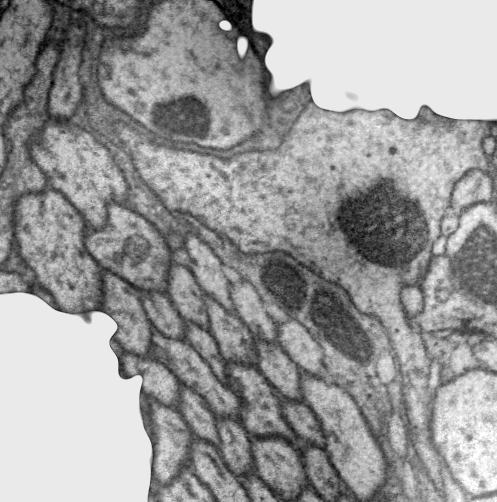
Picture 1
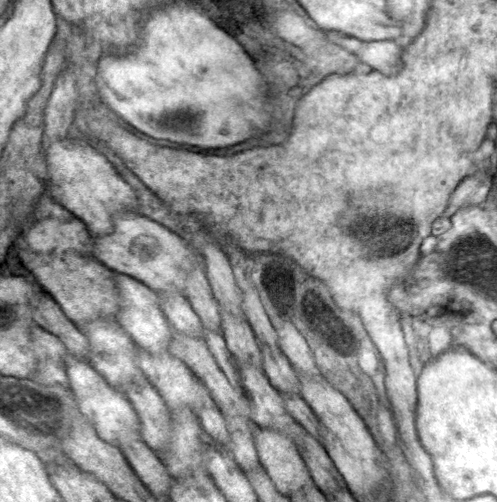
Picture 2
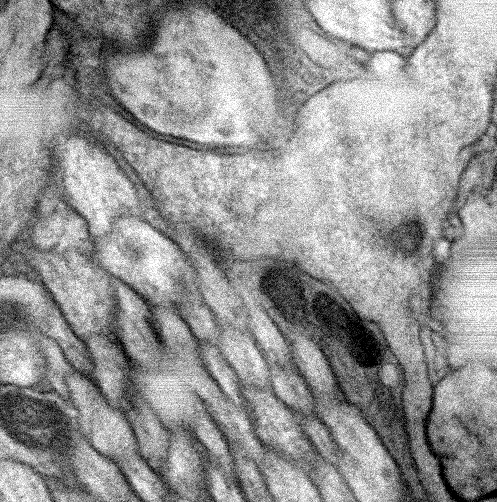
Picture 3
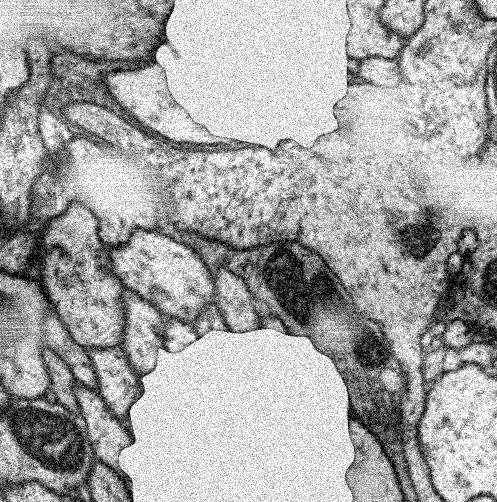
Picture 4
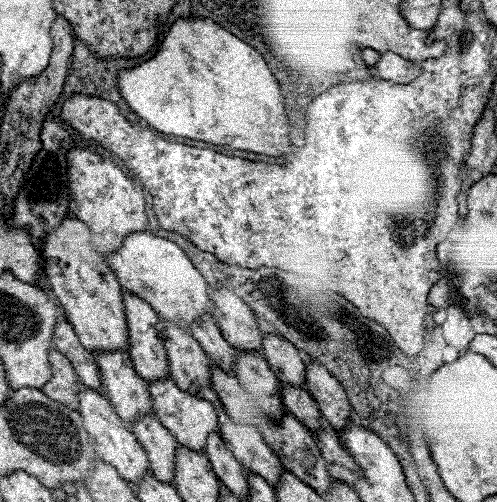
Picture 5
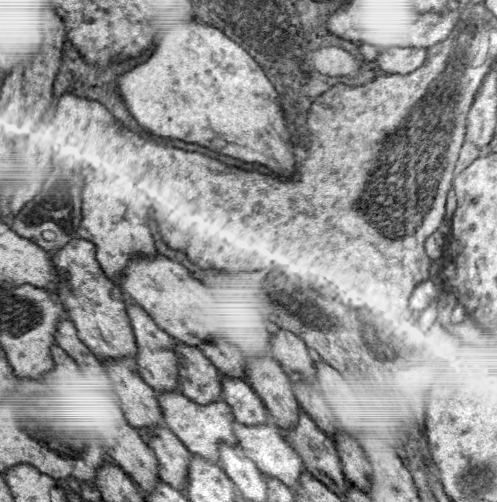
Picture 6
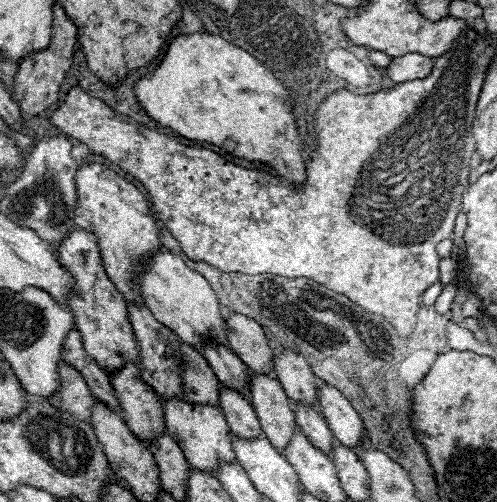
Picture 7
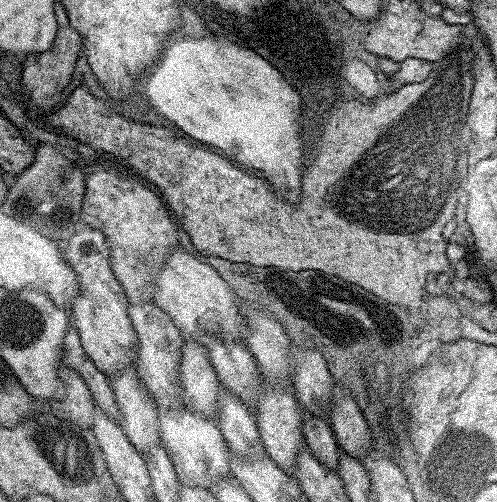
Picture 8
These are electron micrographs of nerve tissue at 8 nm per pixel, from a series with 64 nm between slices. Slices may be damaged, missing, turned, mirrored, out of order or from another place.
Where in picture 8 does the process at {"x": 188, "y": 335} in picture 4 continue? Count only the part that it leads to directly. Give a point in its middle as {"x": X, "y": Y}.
{"x": 201, "y": 391}

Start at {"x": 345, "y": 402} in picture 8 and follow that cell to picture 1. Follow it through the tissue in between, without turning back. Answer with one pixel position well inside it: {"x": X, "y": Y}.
{"x": 299, "y": 344}

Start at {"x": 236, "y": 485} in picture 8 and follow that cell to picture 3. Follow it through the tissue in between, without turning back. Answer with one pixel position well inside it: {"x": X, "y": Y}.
{"x": 208, "y": 433}

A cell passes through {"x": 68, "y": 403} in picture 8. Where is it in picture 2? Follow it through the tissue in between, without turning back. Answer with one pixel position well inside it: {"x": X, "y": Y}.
{"x": 50, "y": 373}

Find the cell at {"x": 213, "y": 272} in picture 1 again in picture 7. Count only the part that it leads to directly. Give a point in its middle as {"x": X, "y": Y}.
{"x": 247, "y": 339}

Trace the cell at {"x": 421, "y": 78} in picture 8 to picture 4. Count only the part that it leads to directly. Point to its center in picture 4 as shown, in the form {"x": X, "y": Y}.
{"x": 379, "y": 72}

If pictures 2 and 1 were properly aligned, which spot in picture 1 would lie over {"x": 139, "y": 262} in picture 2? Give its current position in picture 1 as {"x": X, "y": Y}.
{"x": 130, "y": 264}

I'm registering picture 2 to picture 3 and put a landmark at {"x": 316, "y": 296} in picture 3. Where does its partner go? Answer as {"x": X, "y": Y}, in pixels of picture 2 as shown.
{"x": 304, "y": 294}

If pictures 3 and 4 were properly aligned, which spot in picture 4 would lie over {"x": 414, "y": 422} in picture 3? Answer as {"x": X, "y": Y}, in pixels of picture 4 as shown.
{"x": 409, "y": 426}

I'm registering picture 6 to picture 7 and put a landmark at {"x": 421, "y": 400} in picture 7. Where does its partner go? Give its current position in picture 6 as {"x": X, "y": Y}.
{"x": 425, "y": 407}

